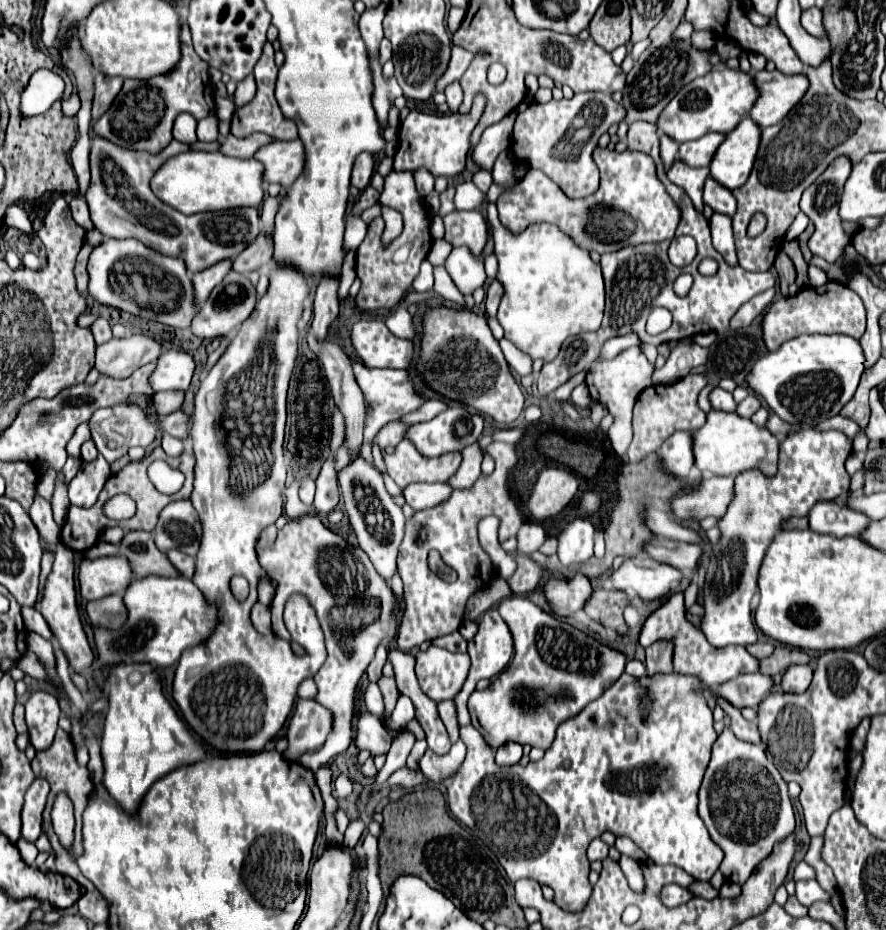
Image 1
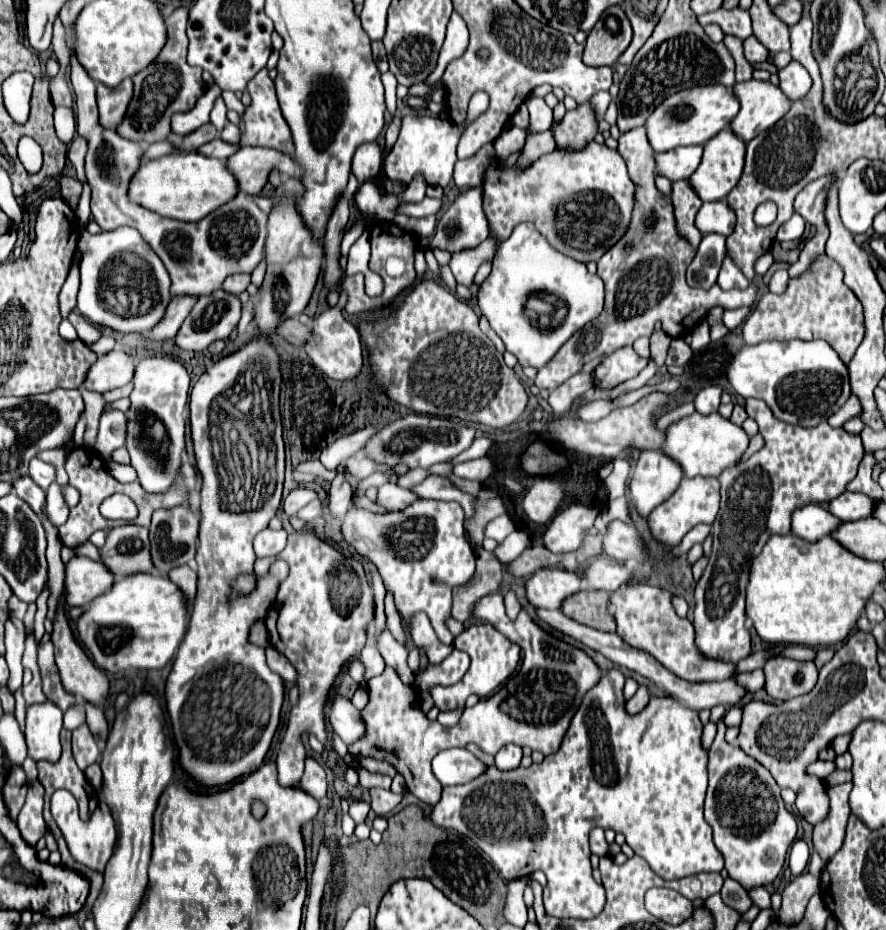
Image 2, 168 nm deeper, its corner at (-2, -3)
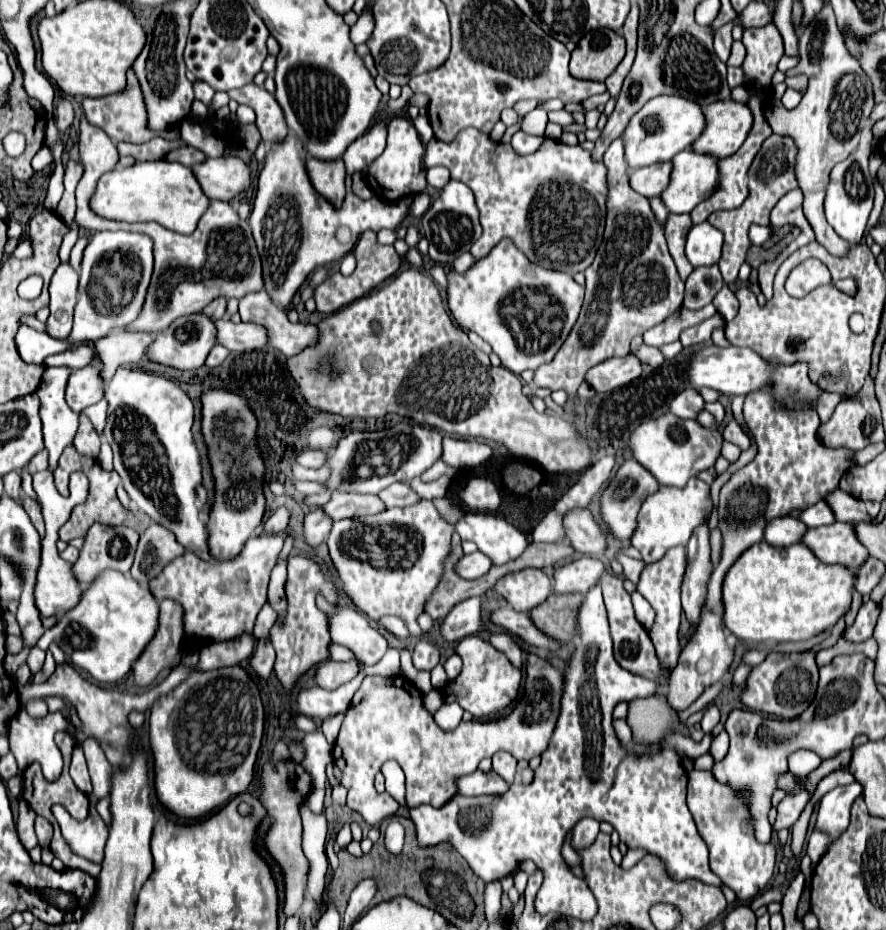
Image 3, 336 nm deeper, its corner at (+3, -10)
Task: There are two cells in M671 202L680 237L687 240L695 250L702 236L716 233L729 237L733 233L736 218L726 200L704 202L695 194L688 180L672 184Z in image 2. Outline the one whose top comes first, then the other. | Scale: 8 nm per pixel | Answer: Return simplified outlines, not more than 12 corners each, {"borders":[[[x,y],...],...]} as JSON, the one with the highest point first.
{"borders":[[[688,180],[672,184],[677,232],[697,250],[695,219],[704,201]],[[726,200],[703,202],[695,223],[702,236],[727,238],[736,218]]]}

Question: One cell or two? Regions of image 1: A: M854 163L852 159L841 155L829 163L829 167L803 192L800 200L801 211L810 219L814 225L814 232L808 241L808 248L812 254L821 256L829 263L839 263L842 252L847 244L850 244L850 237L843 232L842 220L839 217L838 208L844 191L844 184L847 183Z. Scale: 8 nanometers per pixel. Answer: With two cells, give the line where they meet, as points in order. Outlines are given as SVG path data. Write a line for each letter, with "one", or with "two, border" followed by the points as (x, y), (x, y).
A: one

